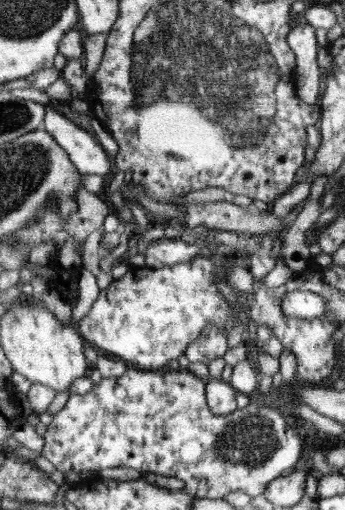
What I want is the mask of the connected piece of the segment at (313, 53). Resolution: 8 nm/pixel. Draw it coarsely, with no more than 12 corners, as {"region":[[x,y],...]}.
{"region":[[298,18],[286,40],[297,54],[298,93],[319,104],[323,75],[315,28]]}

